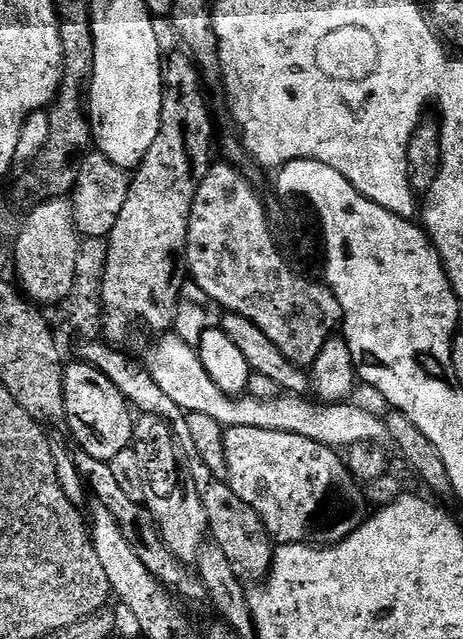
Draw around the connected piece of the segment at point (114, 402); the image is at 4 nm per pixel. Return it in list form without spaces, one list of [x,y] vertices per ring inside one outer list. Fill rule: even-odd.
[[[87,362],[69,363],[64,370],[64,415],[71,437],[80,443],[83,455],[112,461],[134,440],[134,412],[118,386],[102,370]]]

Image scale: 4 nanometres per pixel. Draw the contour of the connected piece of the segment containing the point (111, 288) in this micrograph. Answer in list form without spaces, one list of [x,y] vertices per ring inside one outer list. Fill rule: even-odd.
[[[180,50],[168,54],[163,61],[163,65],[164,97],[162,98],[162,122],[158,130],[158,138],[154,138],[154,146],[150,146],[146,158],[141,162],[139,168],[135,169],[128,186],[128,193],[126,194],[126,206],[122,206],[122,214],[118,214],[118,222],[114,226],[114,230],[106,237],[109,246],[109,260],[106,262],[103,280],[100,284],[100,296],[106,313],[102,320],[105,332],[103,335],[112,342],[120,342],[116,340],[123,338],[124,331],[126,331],[135,320],[141,320],[150,331],[156,332],[155,334],[167,333],[169,329],[175,325],[178,306],[182,299],[182,293],[180,293],[180,291],[184,288],[184,276],[186,280],[188,231],[190,230],[190,214],[194,206],[194,194],[198,194],[198,186],[202,186],[202,178],[206,178],[209,168],[211,168],[214,163],[214,157],[212,157],[212,116],[208,113],[208,104],[204,101],[203,90],[200,89],[200,84],[202,85],[202,73],[200,69],[196,67],[191,56]]]

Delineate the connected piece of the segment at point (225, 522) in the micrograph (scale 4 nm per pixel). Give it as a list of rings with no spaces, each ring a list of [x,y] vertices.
[[[201,463],[195,469],[194,475],[196,489],[200,491],[202,506],[206,510],[211,539],[220,547],[222,554],[230,558],[234,570],[245,581],[252,582],[263,577],[272,567],[274,541],[272,535],[266,530],[258,510],[242,502],[242,498],[238,498],[238,494],[234,494],[234,490],[228,485],[227,479],[214,475],[210,466]]]

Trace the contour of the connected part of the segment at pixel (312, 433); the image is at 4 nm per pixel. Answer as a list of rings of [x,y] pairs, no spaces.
[[[164,334],[157,340],[160,341],[156,348],[149,350],[146,359],[148,373],[185,414],[210,414],[225,428],[254,426],[258,430],[302,434],[302,438],[322,442],[337,450],[347,450],[358,442],[384,444],[388,440],[387,423],[381,417],[379,420],[370,409],[353,402],[317,402],[315,399],[304,400],[308,398],[300,394],[282,394],[273,400],[260,400],[257,396],[247,394],[239,398],[227,396],[218,382],[210,378],[206,366],[202,366],[199,351],[193,345],[182,342],[182,338],[175,334]]]

